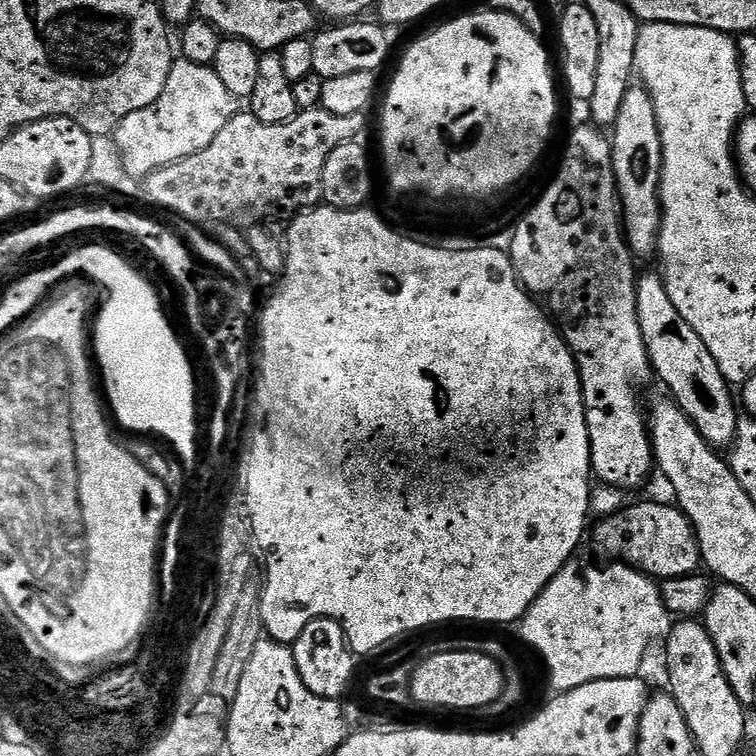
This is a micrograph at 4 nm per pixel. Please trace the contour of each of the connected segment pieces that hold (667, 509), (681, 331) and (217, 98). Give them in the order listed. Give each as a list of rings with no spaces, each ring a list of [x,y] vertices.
[[[636,504],[626,509],[624,516],[602,521],[592,536],[593,550],[604,559],[601,561],[638,566],[640,572],[660,582],[676,582],[693,575],[698,565],[695,531],[679,507],[669,504]]]
[[[656,282],[648,289],[637,291],[636,294],[636,317],[642,330],[644,345],[648,351],[648,361],[652,364],[655,379],[661,380],[669,388],[671,399],[675,400],[676,405],[684,411],[689,418],[696,423],[696,429],[704,435],[705,440],[717,450],[724,450],[729,447],[736,439],[736,422],[738,419],[738,404],[732,401],[732,396],[728,393],[730,387],[726,379],[724,369],[718,366],[714,354],[706,346],[696,329],[689,326],[678,314],[674,302],[670,302],[668,291],[665,290],[663,283]]]
[[[187,58],[177,59],[159,98],[150,107],[128,114],[115,130],[118,154],[128,178],[143,181],[158,169],[205,149],[230,118],[239,113],[238,104],[239,99],[230,94],[213,67]]]

